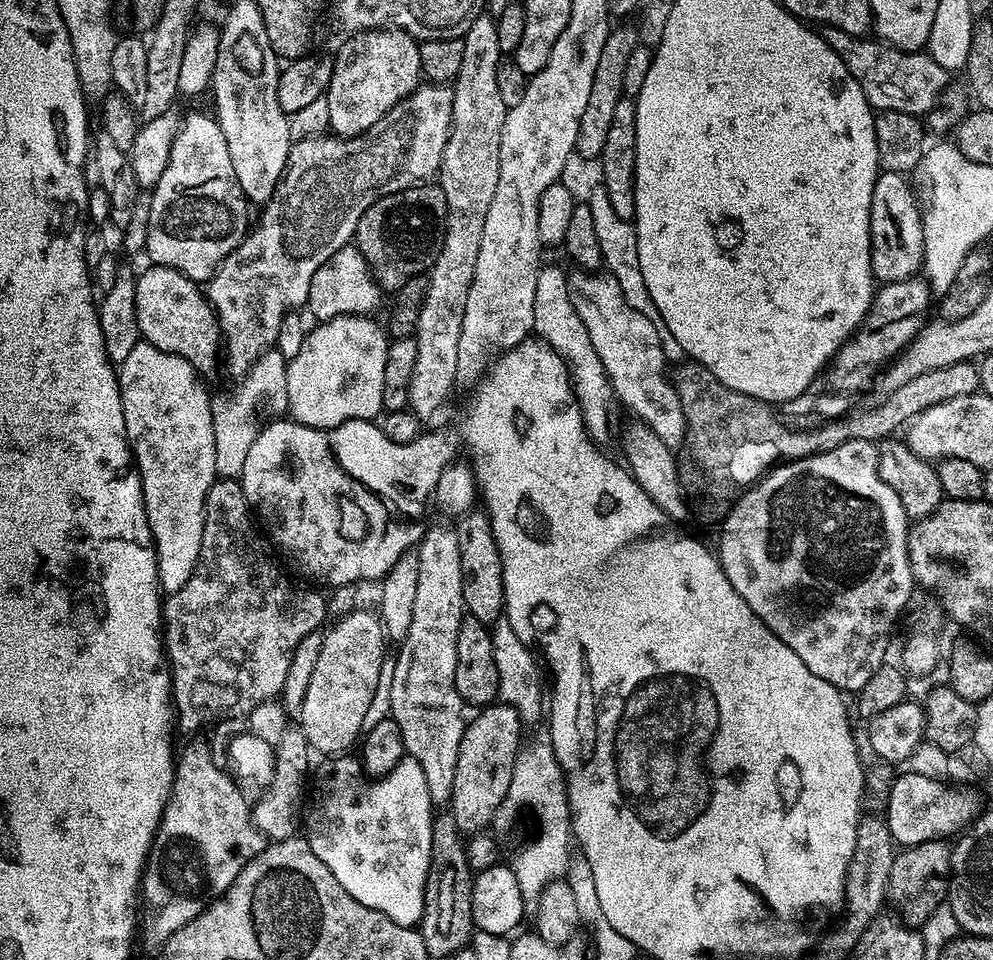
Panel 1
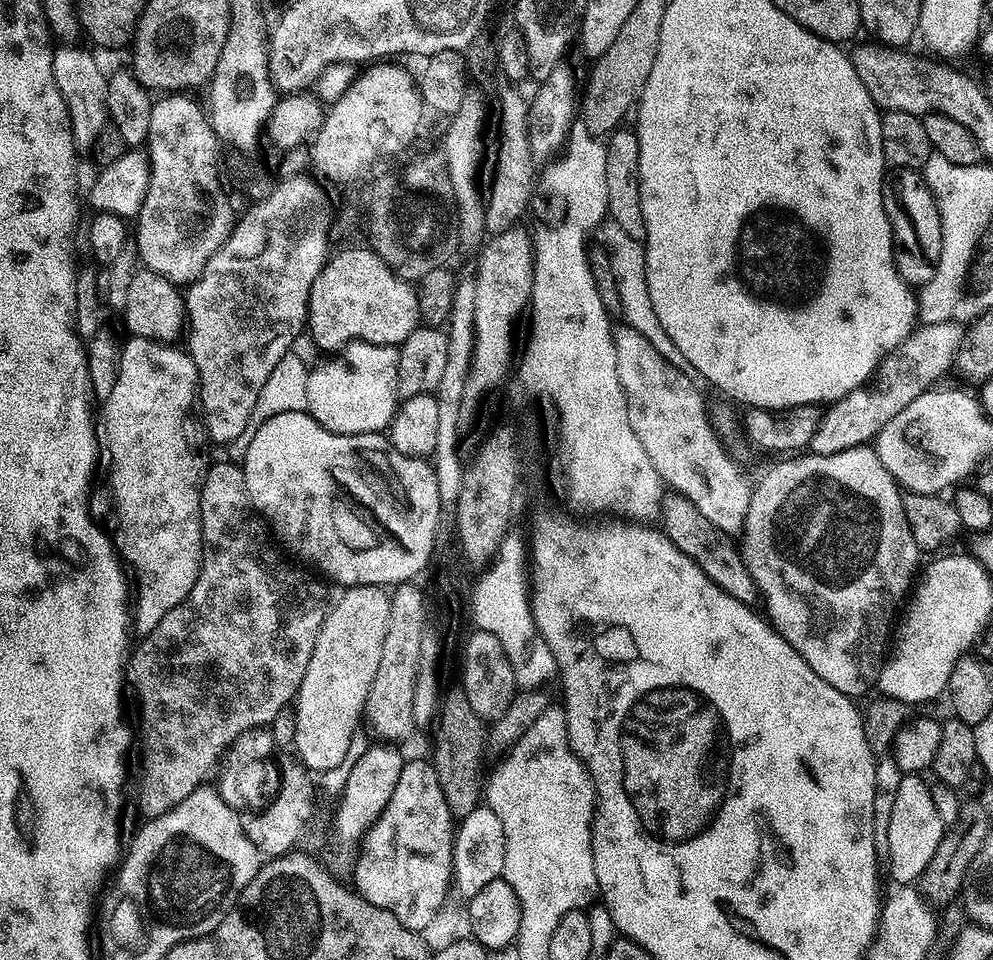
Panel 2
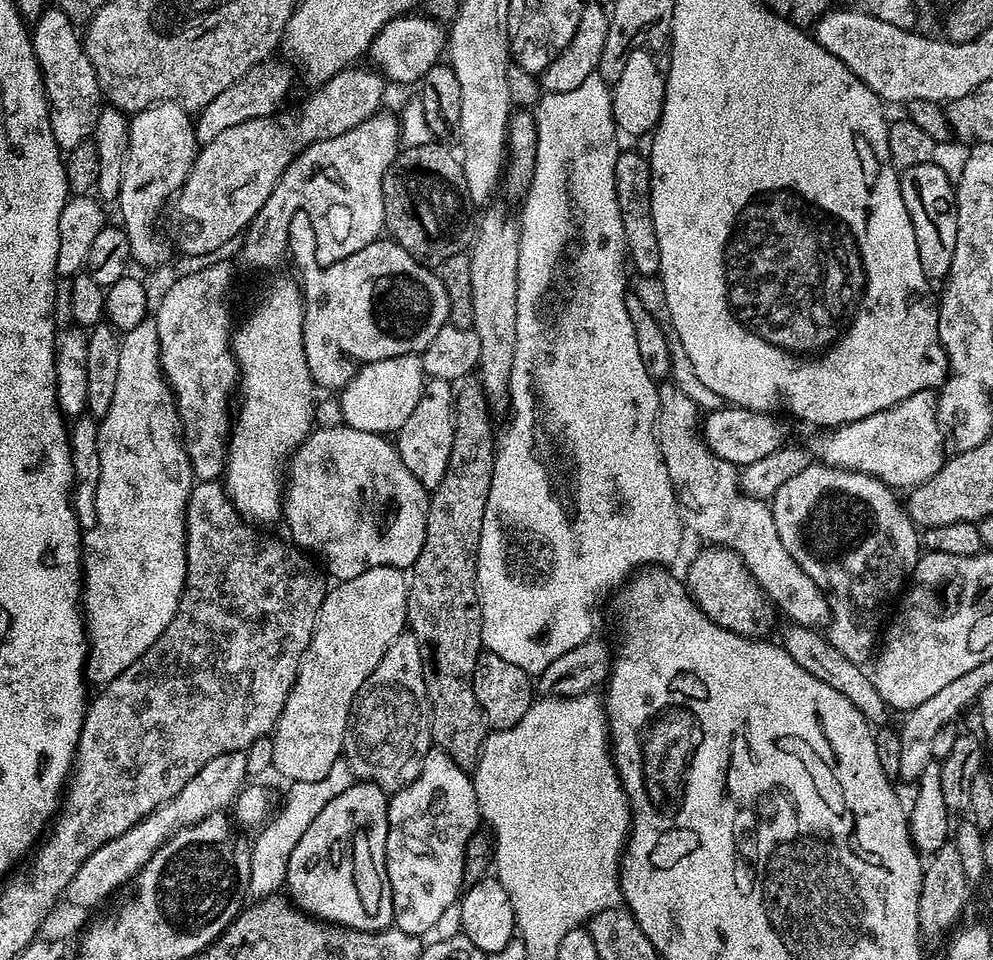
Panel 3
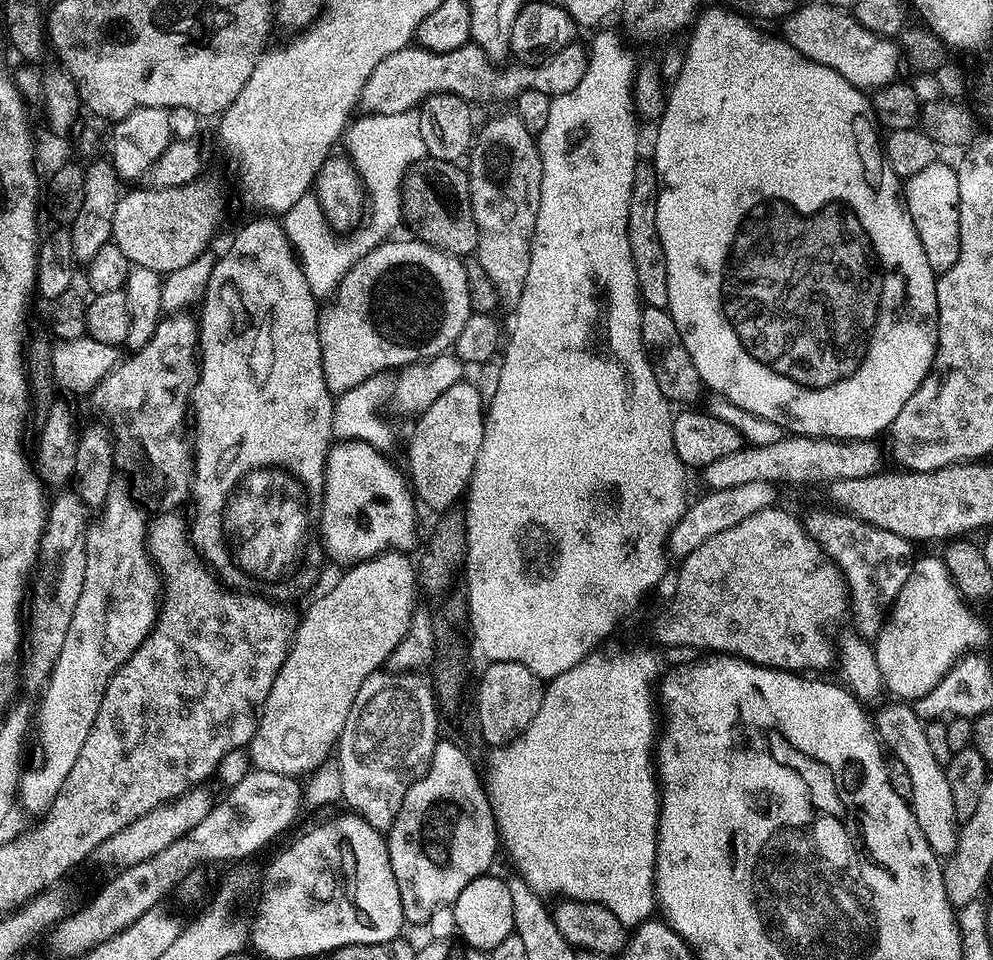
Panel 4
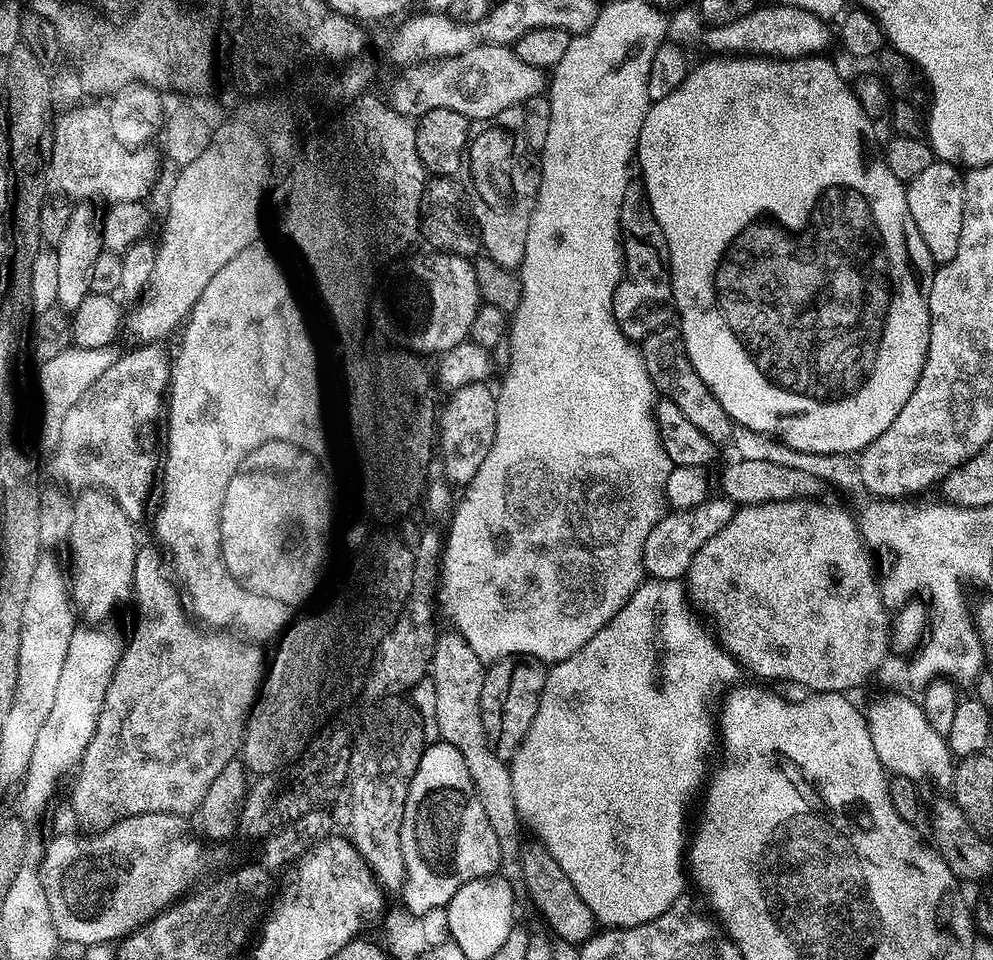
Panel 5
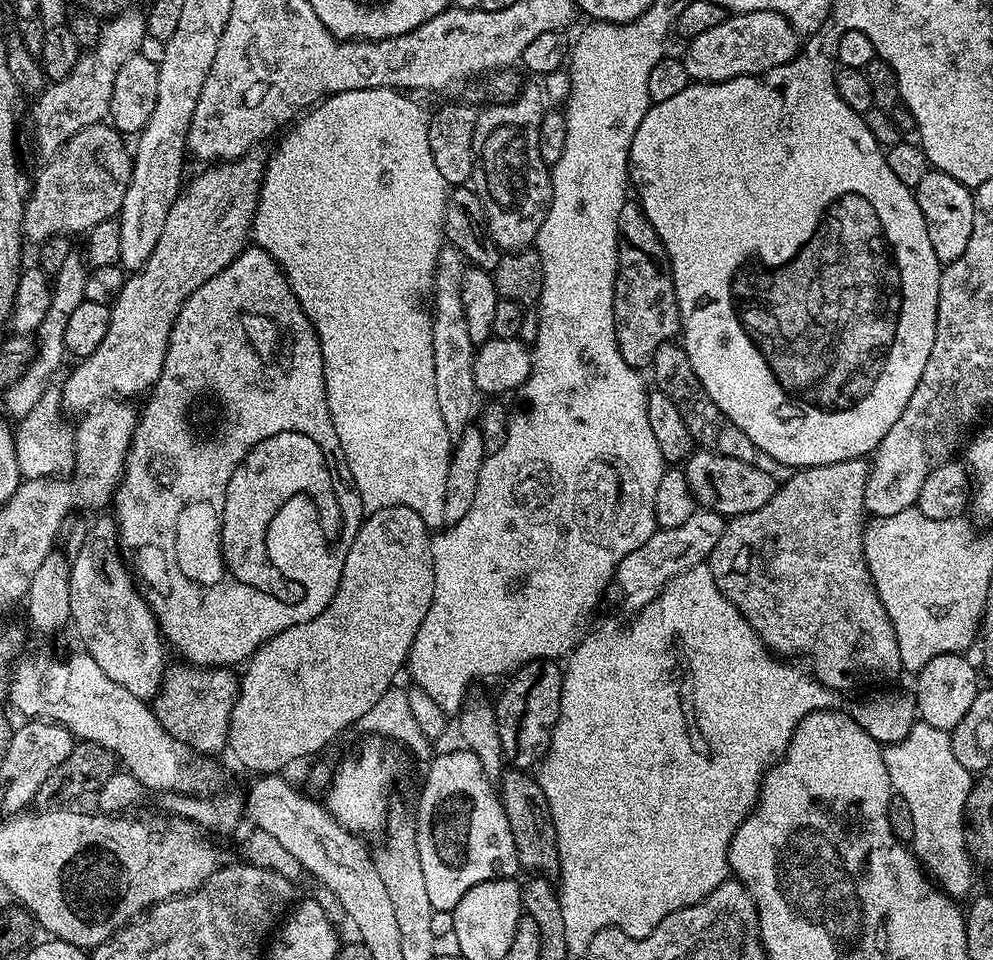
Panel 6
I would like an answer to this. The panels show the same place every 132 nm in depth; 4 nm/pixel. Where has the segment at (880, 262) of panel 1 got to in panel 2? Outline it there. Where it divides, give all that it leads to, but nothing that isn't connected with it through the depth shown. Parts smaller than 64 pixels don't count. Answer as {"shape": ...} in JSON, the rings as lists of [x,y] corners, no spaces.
{"shape":[[[892,168],[884,178],[884,205],[896,239],[896,269],[907,284],[930,282],[942,254],[942,218],[930,186],[915,168]]]}

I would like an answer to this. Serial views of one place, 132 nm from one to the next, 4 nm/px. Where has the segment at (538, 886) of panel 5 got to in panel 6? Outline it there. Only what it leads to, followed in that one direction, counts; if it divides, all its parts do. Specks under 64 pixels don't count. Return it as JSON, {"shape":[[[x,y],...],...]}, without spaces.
{"shape":[[[509,767],[500,773],[498,795],[510,822],[510,834],[514,834],[520,868],[528,871],[528,874],[555,877],[560,870],[560,839],[539,779],[531,771]]]}

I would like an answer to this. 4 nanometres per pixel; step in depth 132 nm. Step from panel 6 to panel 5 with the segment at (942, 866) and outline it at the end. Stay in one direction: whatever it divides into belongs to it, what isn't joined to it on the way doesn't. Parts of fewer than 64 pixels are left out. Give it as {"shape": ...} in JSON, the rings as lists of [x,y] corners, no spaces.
{"shape":[[[888,692],[866,708],[866,719],[870,742],[874,742],[874,754],[878,754],[878,762],[882,762],[889,773],[917,782],[923,781],[924,775],[944,781],[951,777],[954,757],[948,748],[947,739],[930,726],[916,700],[914,702],[900,692]]]}

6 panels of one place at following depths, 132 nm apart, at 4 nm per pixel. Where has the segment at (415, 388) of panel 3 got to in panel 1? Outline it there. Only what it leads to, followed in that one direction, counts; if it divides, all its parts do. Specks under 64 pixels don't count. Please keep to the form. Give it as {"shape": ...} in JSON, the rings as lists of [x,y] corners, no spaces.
{"shape":[[[371,315],[339,316],[317,323],[316,329],[301,342],[300,349],[290,356],[287,411],[297,424],[337,428],[348,420],[375,421],[385,411],[384,383],[390,337],[372,319]]]}

